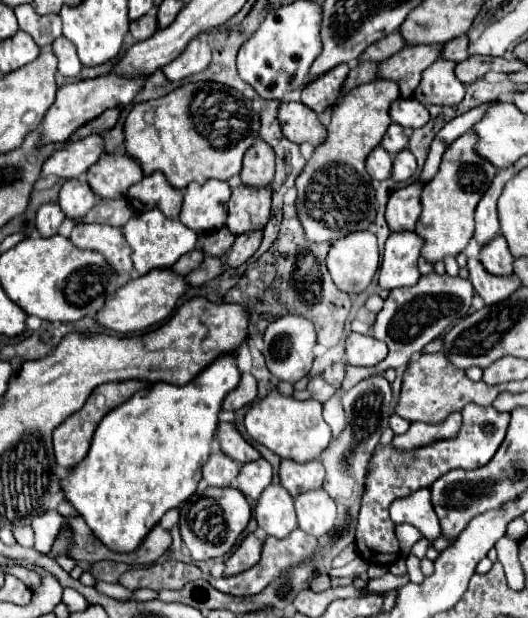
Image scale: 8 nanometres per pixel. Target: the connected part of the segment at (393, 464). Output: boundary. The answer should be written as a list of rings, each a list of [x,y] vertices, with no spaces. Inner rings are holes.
[[[466,405],[462,409],[462,417],[462,429],[454,439],[440,439],[416,451],[396,451],[390,445],[376,447],[370,461],[370,475],[356,527],[358,553],[366,561],[390,565],[400,557],[398,541],[394,539],[394,523],[388,516],[390,504],[394,499],[408,497],[418,489],[430,487],[440,475],[448,473],[450,469],[478,469],[494,457],[506,435],[510,413],[500,413],[494,407]]]

